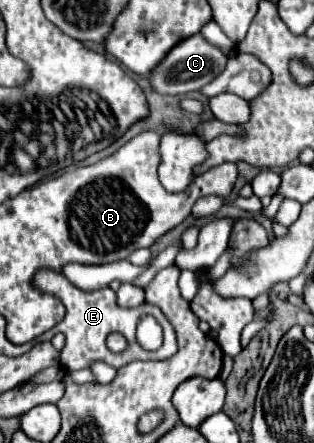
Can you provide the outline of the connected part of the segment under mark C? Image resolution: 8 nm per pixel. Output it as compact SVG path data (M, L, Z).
M201 33L191 35L189 39L183 39L169 55L163 59L163 63L153 71L149 77L155 91L165 95L181 95L189 91L199 91L207 83L211 83L227 65L227 55L213 43L209 43Z

